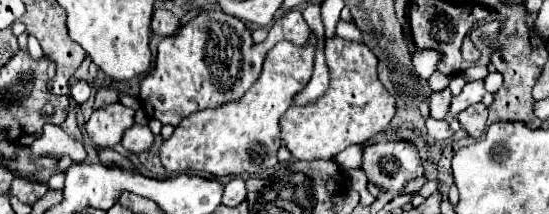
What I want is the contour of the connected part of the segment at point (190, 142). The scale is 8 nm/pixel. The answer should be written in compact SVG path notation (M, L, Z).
M315 36L309 46L295 46L279 42L267 54L259 80L239 100L225 104L217 110L195 112L175 128L173 136L159 148L159 158L169 172L207 172L211 176L239 176L259 174L277 164L279 140L279 116L291 106L293 96L305 88L313 72Z

